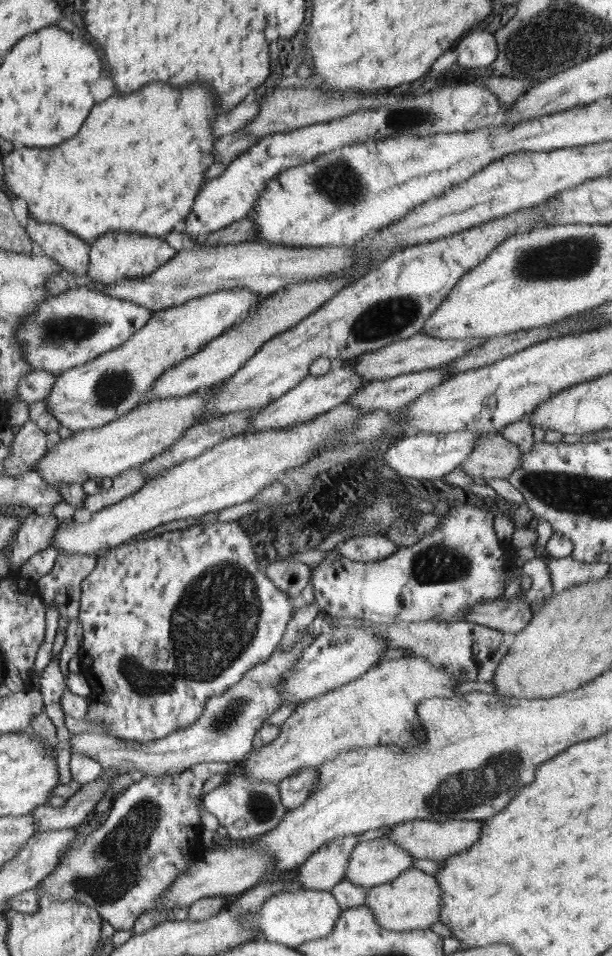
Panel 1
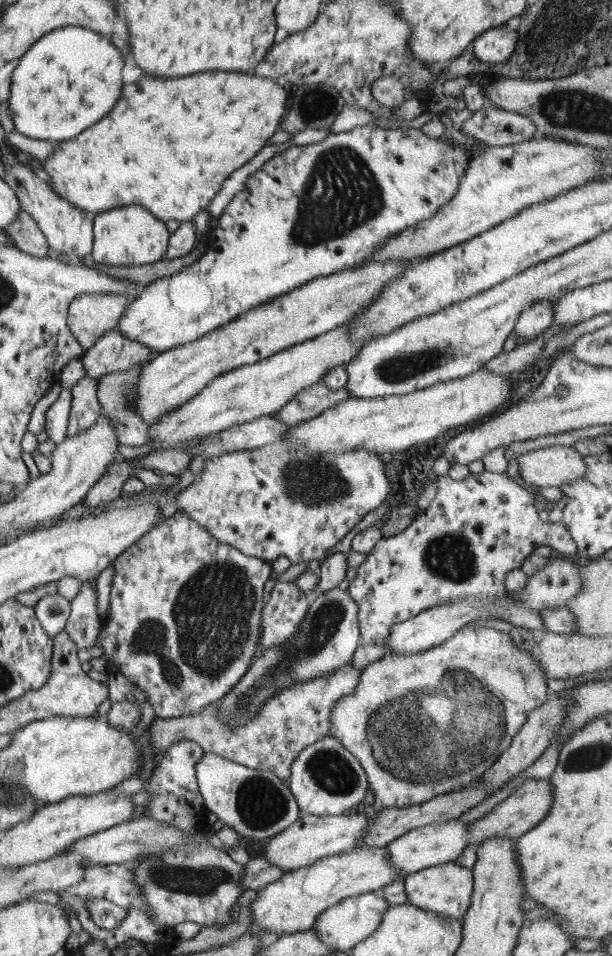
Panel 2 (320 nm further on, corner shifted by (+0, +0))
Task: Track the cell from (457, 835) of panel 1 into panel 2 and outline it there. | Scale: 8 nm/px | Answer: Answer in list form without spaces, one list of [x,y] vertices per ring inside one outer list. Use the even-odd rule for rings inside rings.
[[[528,779],[506,800],[502,800],[492,811],[478,821],[468,822],[468,839],[470,846],[480,846],[486,838],[520,838],[526,832],[532,830],[544,821],[550,809],[552,809],[554,793],[552,783],[544,779]]]

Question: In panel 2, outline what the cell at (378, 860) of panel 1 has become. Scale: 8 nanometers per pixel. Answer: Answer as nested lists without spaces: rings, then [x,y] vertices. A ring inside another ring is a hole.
[[[450,820],[414,828],[390,842],[386,850],[390,864],[406,876],[424,868],[456,861],[467,846],[469,846],[468,822]]]

